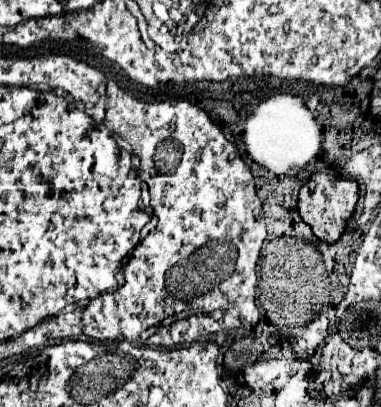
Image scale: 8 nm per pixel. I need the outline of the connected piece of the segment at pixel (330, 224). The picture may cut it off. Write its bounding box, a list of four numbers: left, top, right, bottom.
[298,173,356,243]

